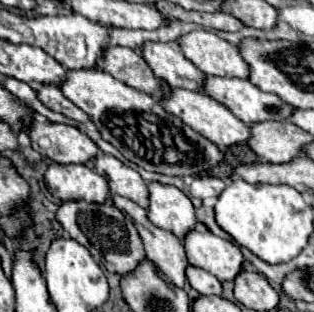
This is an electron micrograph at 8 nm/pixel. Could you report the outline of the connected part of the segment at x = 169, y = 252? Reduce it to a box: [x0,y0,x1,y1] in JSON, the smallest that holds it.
[113,195,185,287]

